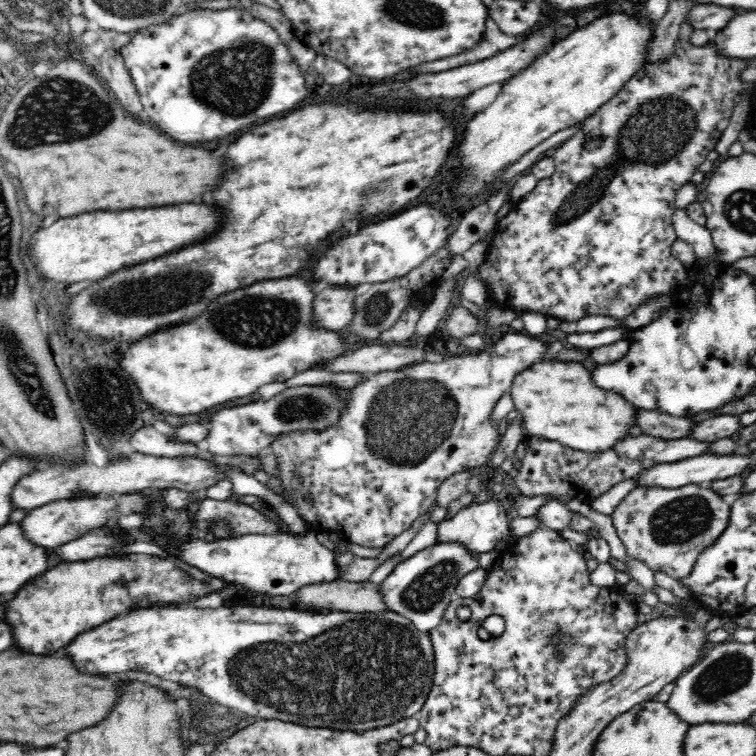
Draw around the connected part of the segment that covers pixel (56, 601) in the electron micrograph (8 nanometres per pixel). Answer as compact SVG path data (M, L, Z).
M160 556L98 557L98 560L59 564L28 582L9 598L3 620L14 628L18 648L30 654L52 654L68 646L78 634L128 613L140 600L164 602L166 606L170 602L192 602L214 592L210 584L190 578L172 560Z

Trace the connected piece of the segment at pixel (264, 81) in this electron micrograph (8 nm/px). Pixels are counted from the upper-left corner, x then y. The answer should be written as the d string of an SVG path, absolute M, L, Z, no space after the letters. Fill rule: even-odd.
M235 9L184 10L166 22L150 24L120 49L126 68L135 84L143 112L174 140L192 144L224 138L252 124L284 116L286 110L298 108L306 98L306 85L300 65L278 32L258 19L253 12Z

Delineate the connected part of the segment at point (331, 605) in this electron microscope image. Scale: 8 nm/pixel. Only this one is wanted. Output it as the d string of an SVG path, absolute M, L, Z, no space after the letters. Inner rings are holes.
M342 579L331 583L318 583L303 586L296 593L292 594L298 602L296 606L306 610L341 610L342 612L382 612L388 610L383 599L383 592L379 584L372 581L348 582Z

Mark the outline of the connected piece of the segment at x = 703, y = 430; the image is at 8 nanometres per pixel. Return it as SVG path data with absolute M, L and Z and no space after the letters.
M720 414L710 420L700 421L692 434L692 439L705 442L716 442L718 440L732 440L733 436L740 436L740 416Z

